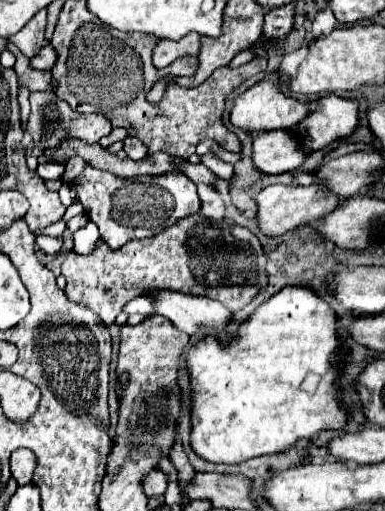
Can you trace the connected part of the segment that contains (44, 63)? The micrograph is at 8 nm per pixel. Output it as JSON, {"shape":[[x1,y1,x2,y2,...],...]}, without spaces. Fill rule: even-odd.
{"shape":[[45,44,39,50,39,54,29,60,29,64,31,64,33,70,51,70,53,64,55,64,55,50,53,50,53,46]]}

